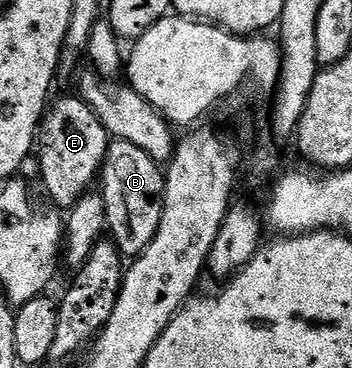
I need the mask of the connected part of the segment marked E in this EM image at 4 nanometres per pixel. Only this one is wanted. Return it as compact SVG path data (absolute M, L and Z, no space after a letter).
M79 96L64 97L49 104L38 130L38 153L40 149L40 177L44 180L44 189L57 210L72 210L97 184L109 144L106 127Z

